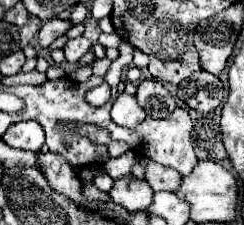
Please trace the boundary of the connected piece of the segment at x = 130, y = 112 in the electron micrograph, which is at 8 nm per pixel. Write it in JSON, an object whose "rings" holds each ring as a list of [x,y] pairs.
{"rings":[[[123,92],[123,94],[119,94],[119,98],[115,100],[115,104],[111,108],[111,118],[119,126],[135,128],[145,118],[145,110],[137,104],[137,100],[133,96]]]}

